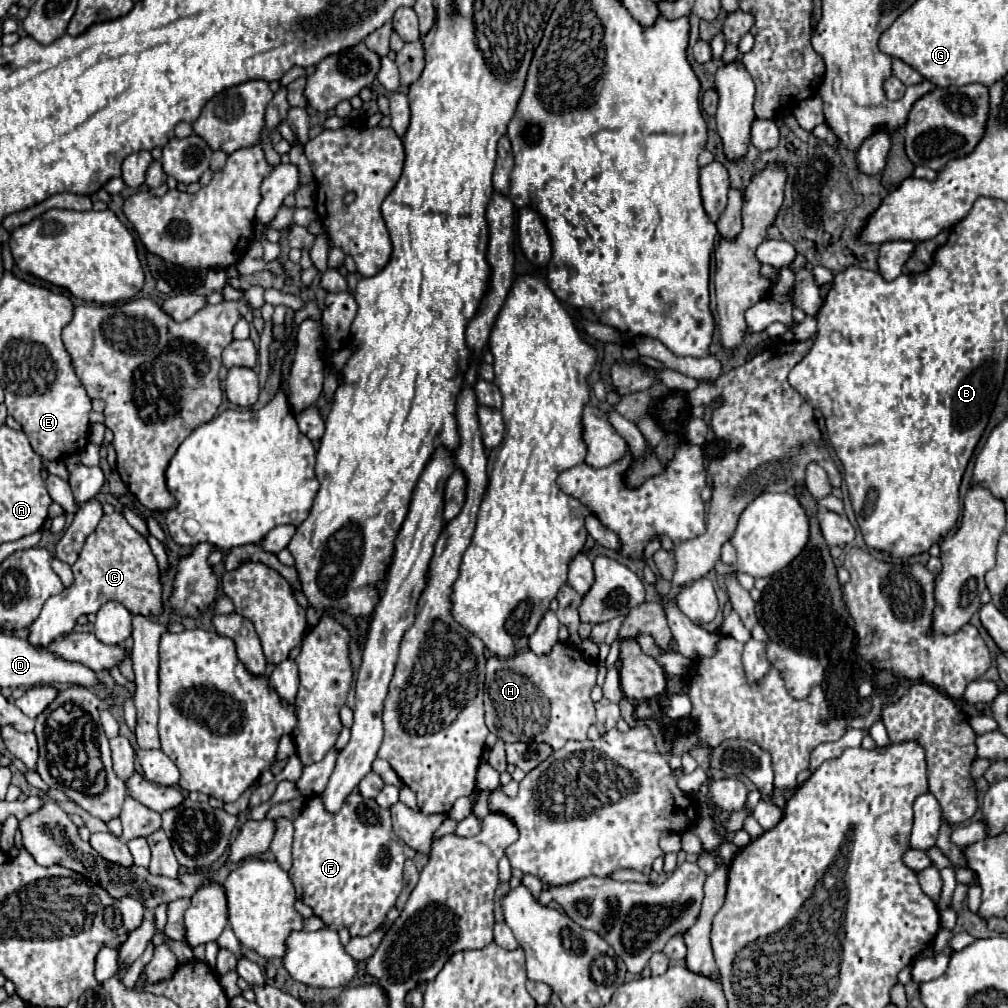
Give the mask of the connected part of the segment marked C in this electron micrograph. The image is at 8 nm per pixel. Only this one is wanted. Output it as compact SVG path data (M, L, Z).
M122 512L104 514L98 528L86 538L86 544L72 566L74 584L64 588L60 594L48 598L38 620L30 626L30 642L46 646L54 638L70 634L76 620L82 614L94 614L102 604L114 600L124 604L130 614L158 616L162 614L162 584L158 562L148 542L126 522Z

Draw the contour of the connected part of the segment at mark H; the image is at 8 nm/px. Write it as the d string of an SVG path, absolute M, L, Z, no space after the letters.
M554 644L552 652L544 656L536 656L532 650L510 658L490 656L484 682L486 726L504 742L544 742L554 750L568 740L586 740L588 728L596 722L590 700L596 674L598 666L568 644Z

